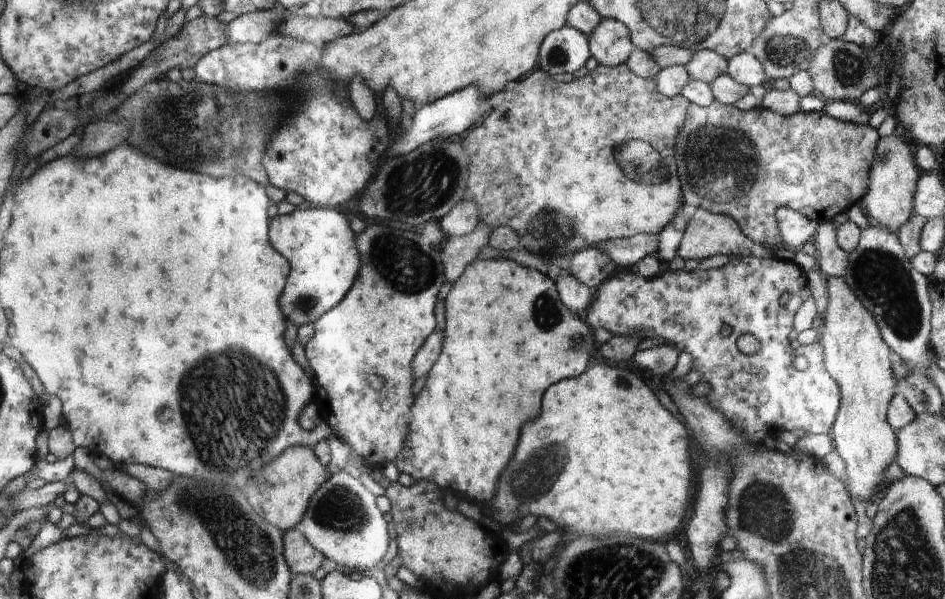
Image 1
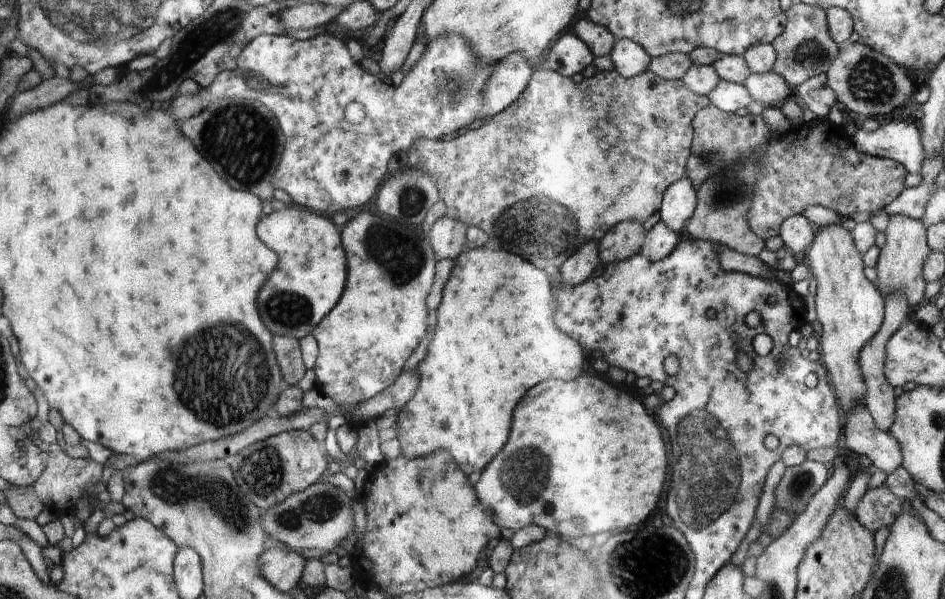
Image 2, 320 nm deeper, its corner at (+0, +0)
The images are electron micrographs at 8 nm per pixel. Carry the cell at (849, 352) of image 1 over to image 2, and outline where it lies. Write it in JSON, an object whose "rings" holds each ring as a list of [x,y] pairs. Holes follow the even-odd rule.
{"rings":[[[841,224],[816,229],[808,250],[810,275],[818,283],[812,310],[816,313],[820,361],[828,373],[843,417],[866,398],[866,380],[858,364],[858,354],[880,330],[885,316],[885,296],[863,274],[861,254],[852,234]]]}

